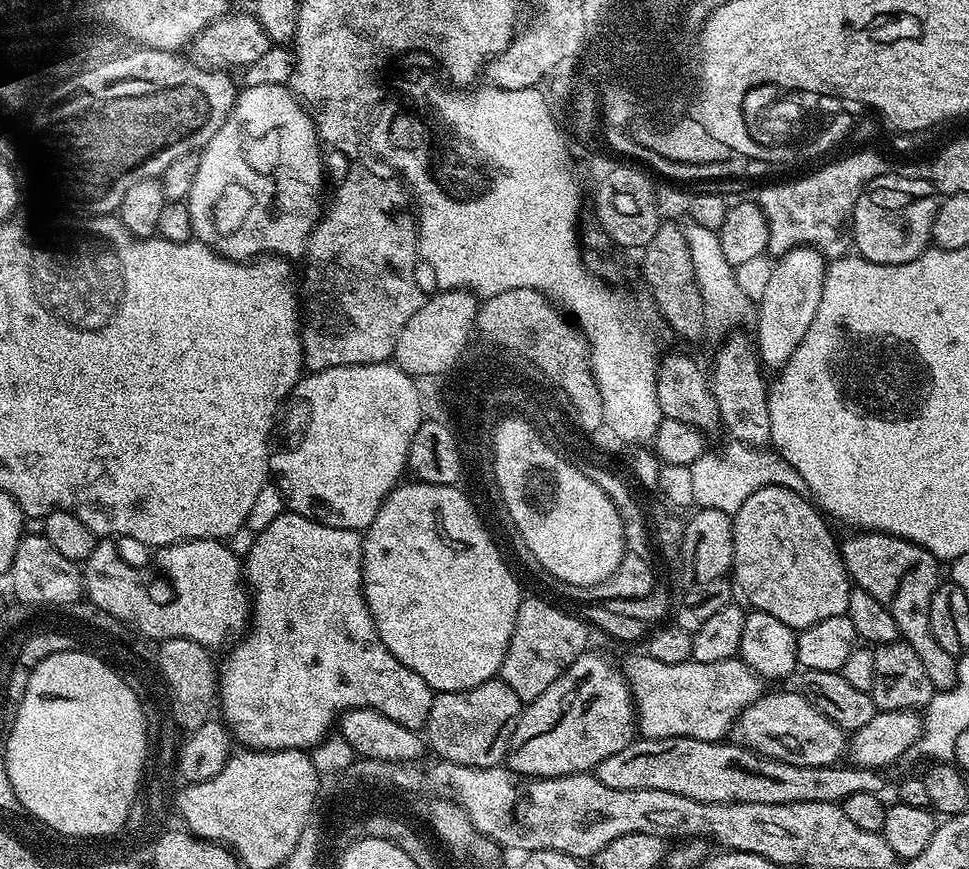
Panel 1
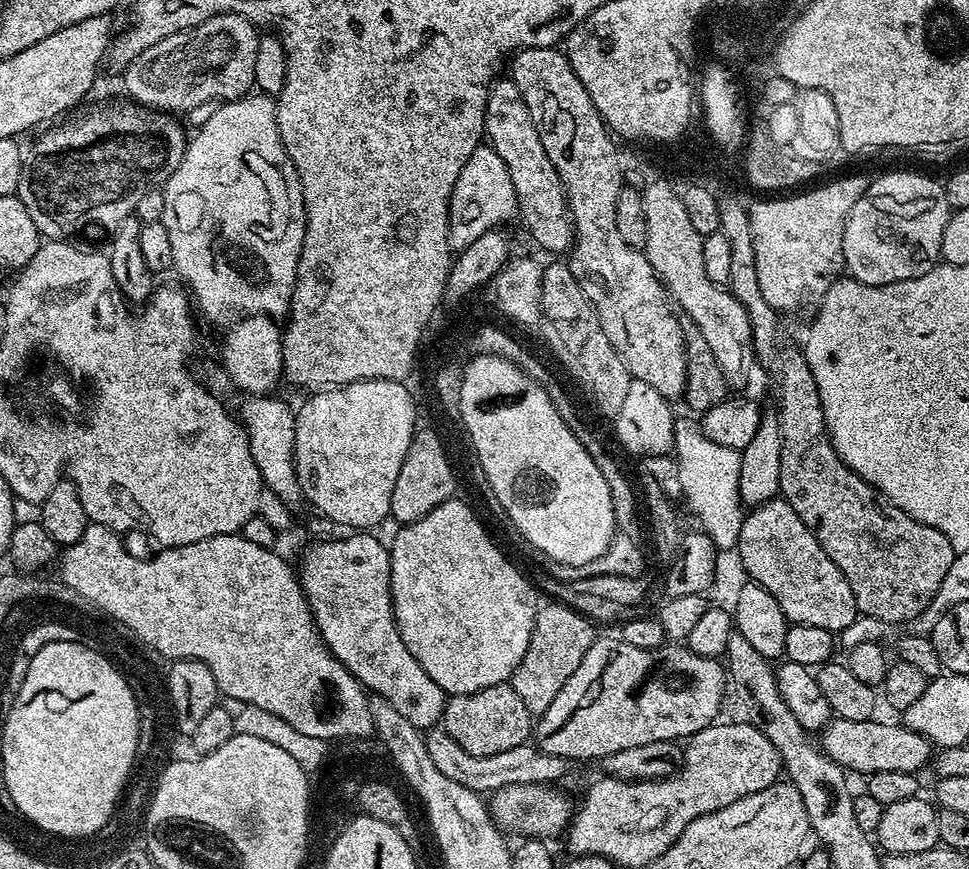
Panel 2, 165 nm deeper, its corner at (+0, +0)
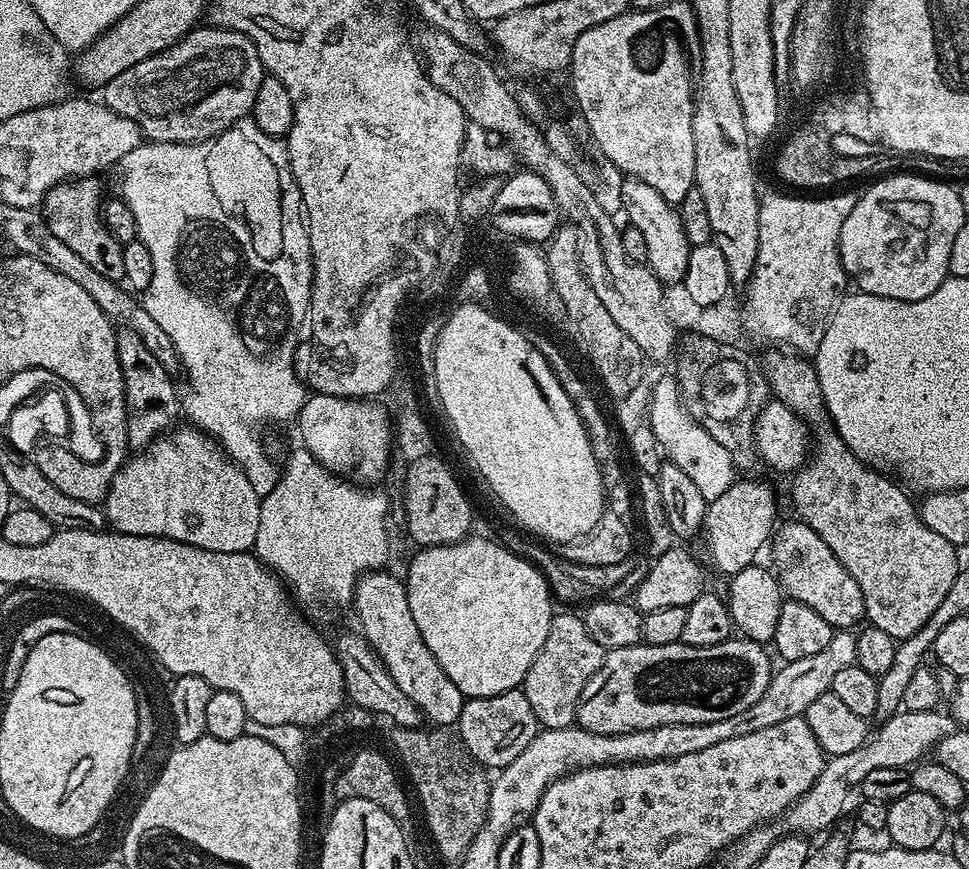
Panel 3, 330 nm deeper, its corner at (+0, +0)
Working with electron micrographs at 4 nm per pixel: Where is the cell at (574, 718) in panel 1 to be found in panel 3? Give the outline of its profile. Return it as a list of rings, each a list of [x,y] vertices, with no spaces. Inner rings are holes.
[[[733,638],[726,642],[718,642],[718,646],[706,646],[705,648],[695,648],[689,644],[681,643],[654,646],[641,642],[625,648],[607,649],[602,666],[596,671],[594,678],[590,678],[590,682],[586,682],[586,690],[582,690],[582,698],[578,702],[578,710],[576,711],[576,724],[594,734],[622,735],[630,734],[631,731],[650,730],[652,727],[670,726],[674,723],[708,723],[730,718],[733,714],[738,714],[742,710],[747,710],[749,706],[754,706],[754,702],[758,702],[758,698],[762,698],[762,694],[766,694],[766,686],[770,686],[774,671],[773,657],[770,652],[770,657],[768,657],[768,652],[769,649],[765,645],[743,638]]]

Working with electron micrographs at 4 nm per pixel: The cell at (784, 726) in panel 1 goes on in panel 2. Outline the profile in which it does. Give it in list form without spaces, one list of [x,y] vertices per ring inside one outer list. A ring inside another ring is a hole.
[[[873,718],[866,722],[850,722],[849,720],[831,719],[818,736],[818,747],[821,752],[829,756],[833,762],[838,763],[849,773],[864,772],[871,774],[878,770],[902,770],[903,772],[921,771],[920,767],[927,765],[934,755],[934,746],[922,734],[905,728],[903,723],[883,724],[880,718]]]

